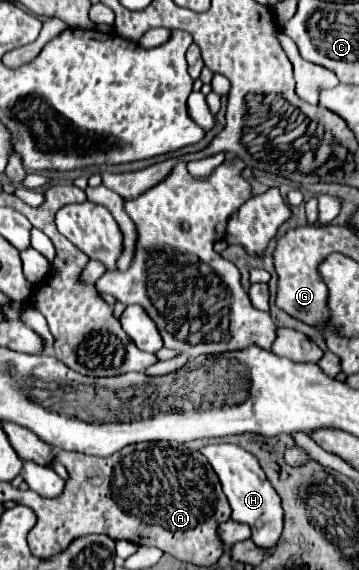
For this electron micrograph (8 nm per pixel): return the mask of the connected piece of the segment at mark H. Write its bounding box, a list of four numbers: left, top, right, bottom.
[201,444,283,550]

